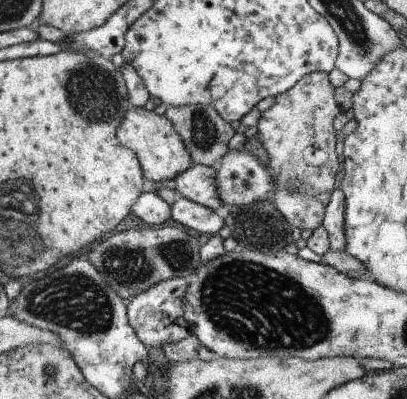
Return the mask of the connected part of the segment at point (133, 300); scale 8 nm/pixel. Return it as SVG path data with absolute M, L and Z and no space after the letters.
M183 277L167 278L161 280L159 284L147 288L139 294L133 294L126 304L126 318L129 326L133 328L135 336L145 348L163 348L165 344L175 344L183 340L185 336L192 334L187 326L187 322L181 316L181 306L183 306L183 296L187 290L187 282Z

